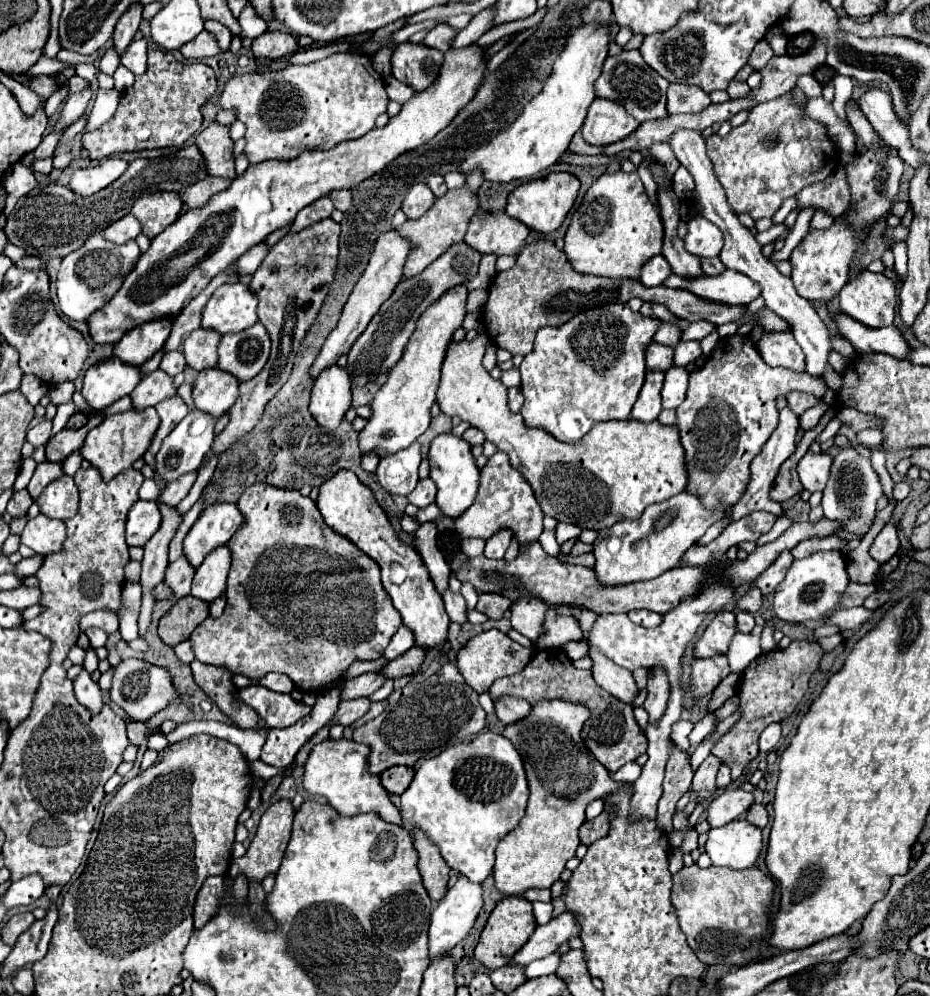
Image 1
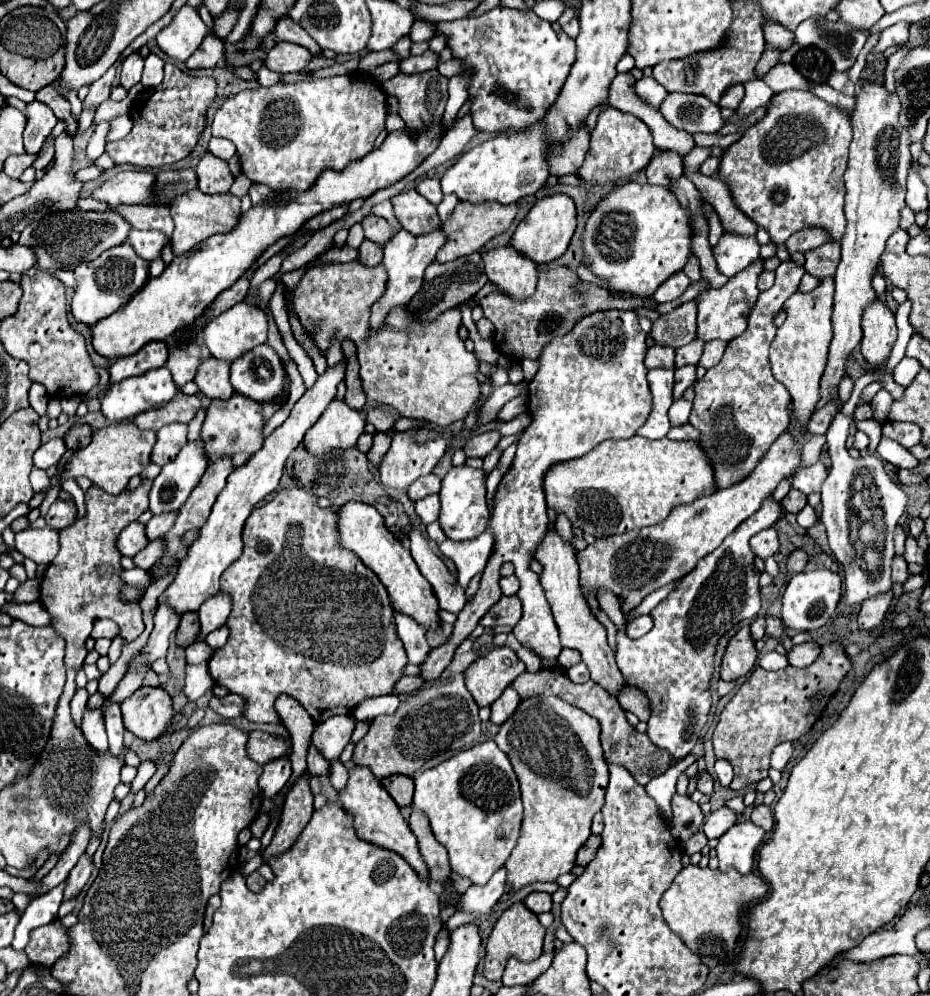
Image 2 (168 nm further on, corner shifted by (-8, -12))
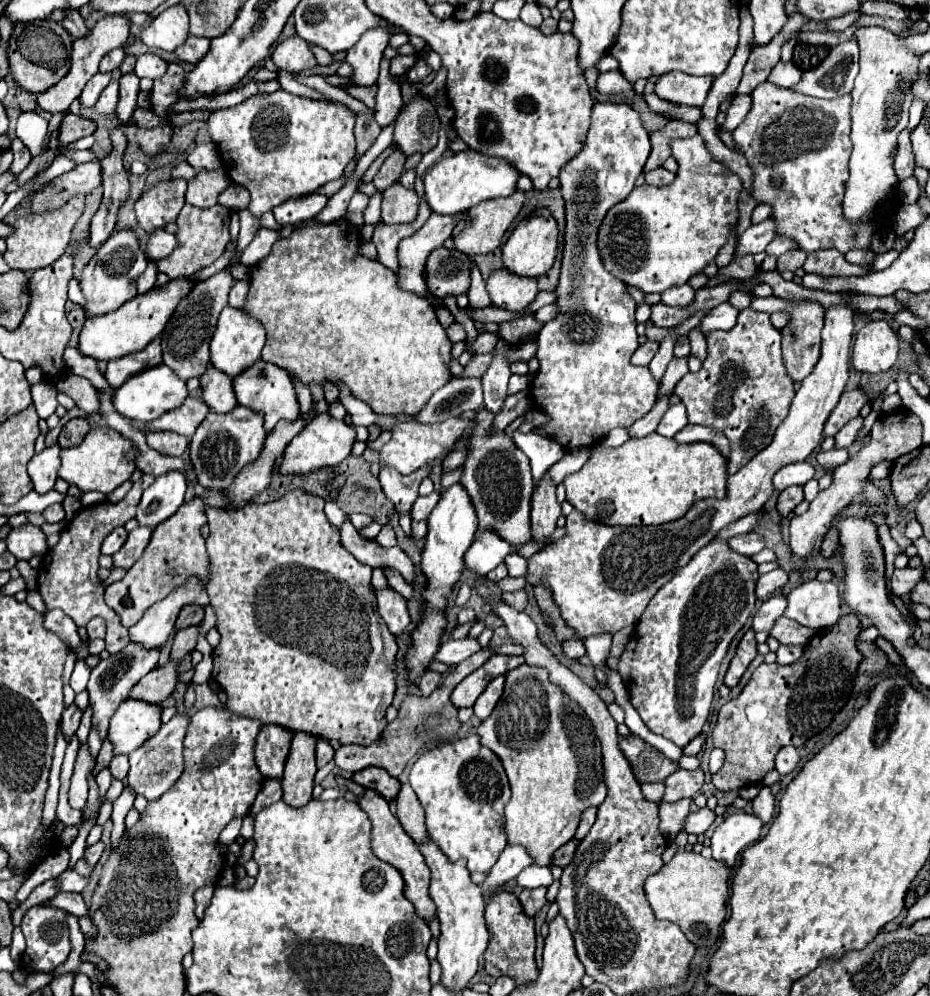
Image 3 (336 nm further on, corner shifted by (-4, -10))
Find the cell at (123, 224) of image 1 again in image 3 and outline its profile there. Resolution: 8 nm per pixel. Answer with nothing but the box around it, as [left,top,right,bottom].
[147,230,179,260]

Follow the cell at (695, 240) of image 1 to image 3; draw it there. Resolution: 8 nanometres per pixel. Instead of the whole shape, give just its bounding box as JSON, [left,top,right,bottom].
[735,218,777,256]

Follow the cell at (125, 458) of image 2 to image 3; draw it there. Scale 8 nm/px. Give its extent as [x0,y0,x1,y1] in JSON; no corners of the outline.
[59,426,135,494]

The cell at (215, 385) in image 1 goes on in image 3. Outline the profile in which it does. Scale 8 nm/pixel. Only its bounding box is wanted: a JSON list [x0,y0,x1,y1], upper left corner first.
[191,406,267,490]

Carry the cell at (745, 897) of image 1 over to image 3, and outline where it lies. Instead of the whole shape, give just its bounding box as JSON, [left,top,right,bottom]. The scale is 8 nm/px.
[645,830,729,946]

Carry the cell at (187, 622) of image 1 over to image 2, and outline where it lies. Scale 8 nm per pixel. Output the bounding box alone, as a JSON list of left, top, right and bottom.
[175,612,201,648]

